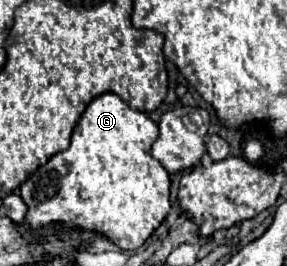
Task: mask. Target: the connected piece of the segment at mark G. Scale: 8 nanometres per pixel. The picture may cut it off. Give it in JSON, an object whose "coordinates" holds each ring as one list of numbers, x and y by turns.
{"coordinates":[[106,92,94,98,80,116,72,144,64,152,54,154,46,166,40,166,22,186,20,196,26,200,26,222,36,230,50,224,68,224,82,230,94,230,108,236,122,250,140,248,152,232,166,220,170,212,170,176,152,158,150,146,158,138,158,124,144,112,132,110,118,94]]}

